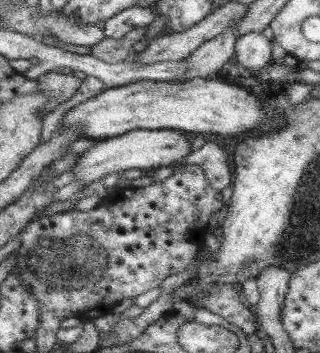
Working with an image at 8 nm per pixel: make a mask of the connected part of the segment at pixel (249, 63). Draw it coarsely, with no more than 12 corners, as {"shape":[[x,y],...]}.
{"shape":[[247,33],[236,41],[235,59],[247,74],[271,64],[271,43]]}

